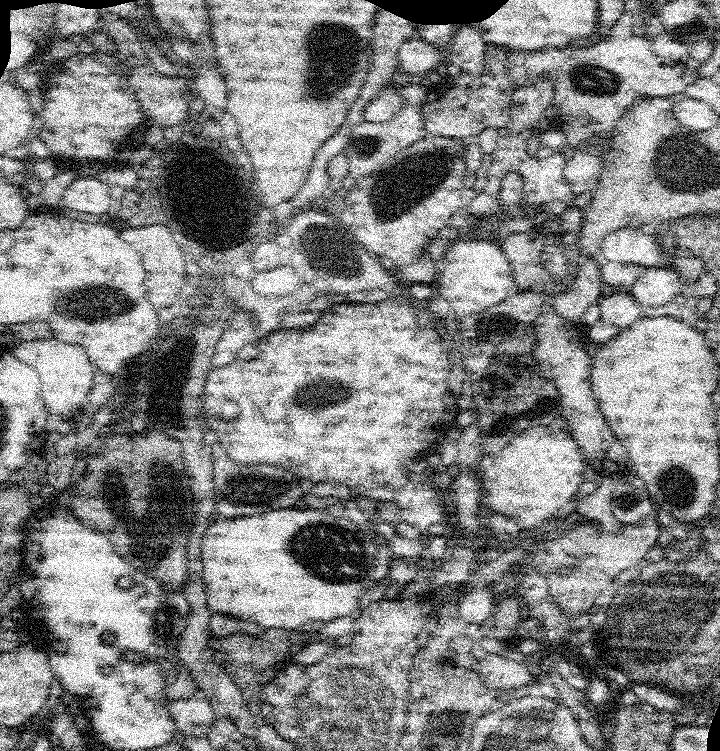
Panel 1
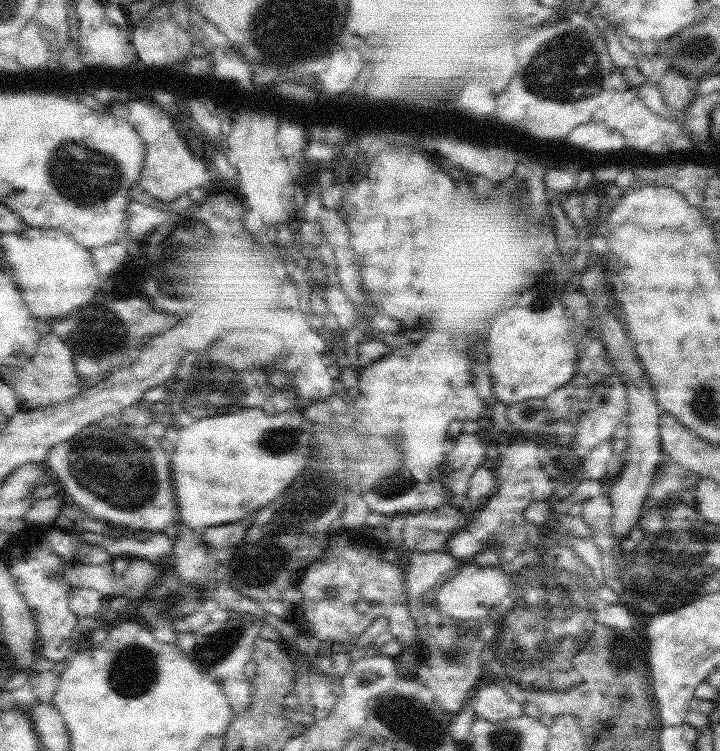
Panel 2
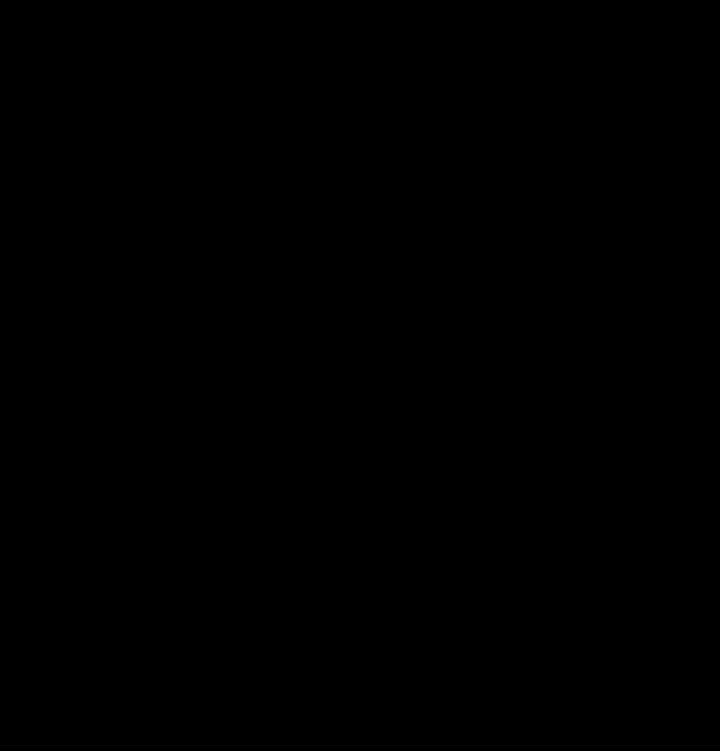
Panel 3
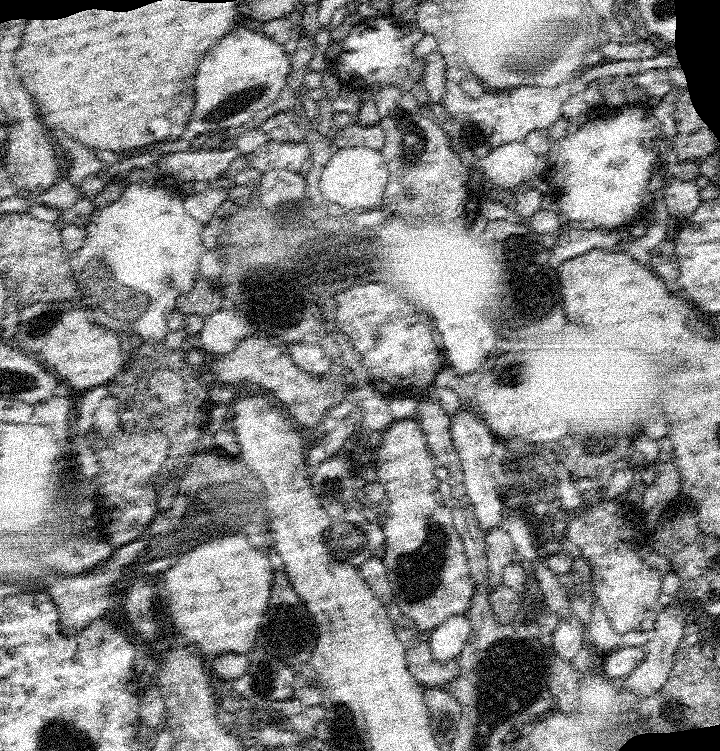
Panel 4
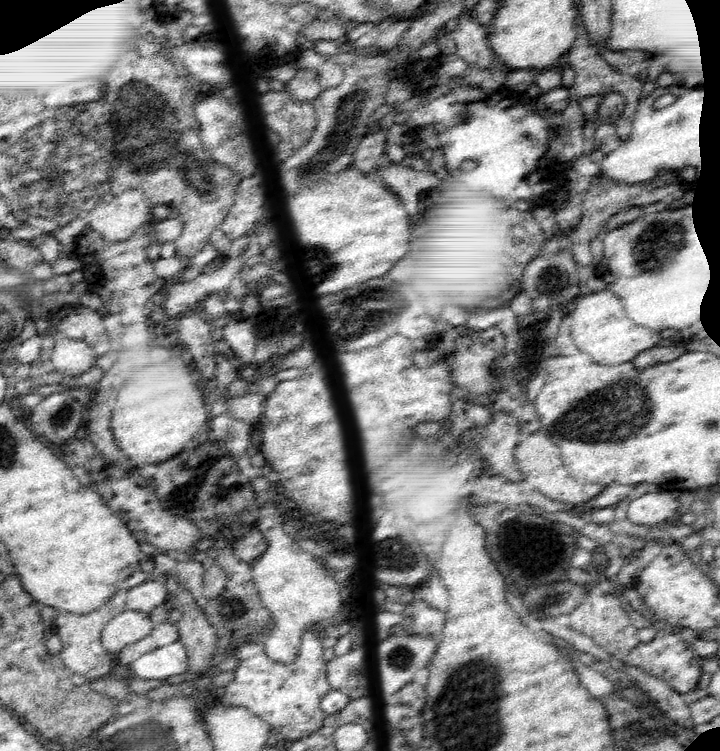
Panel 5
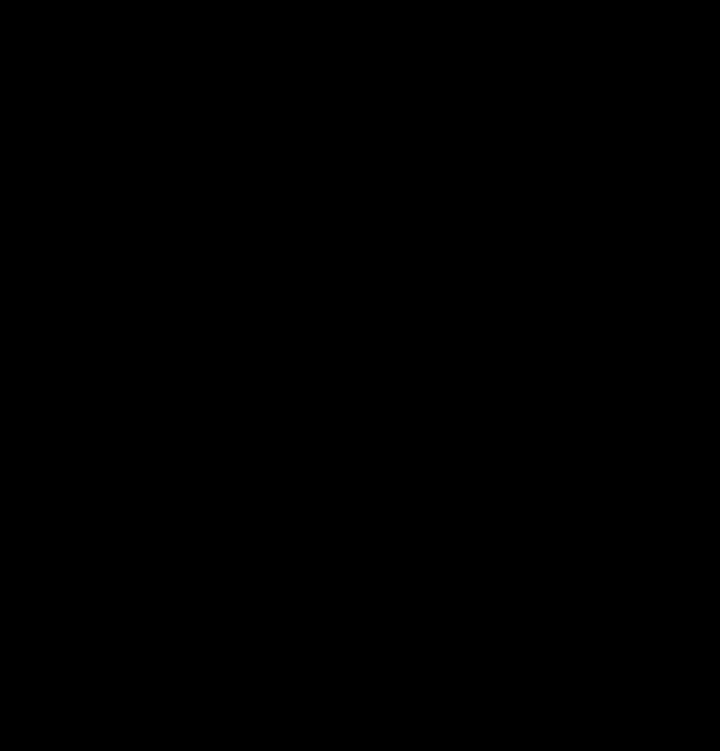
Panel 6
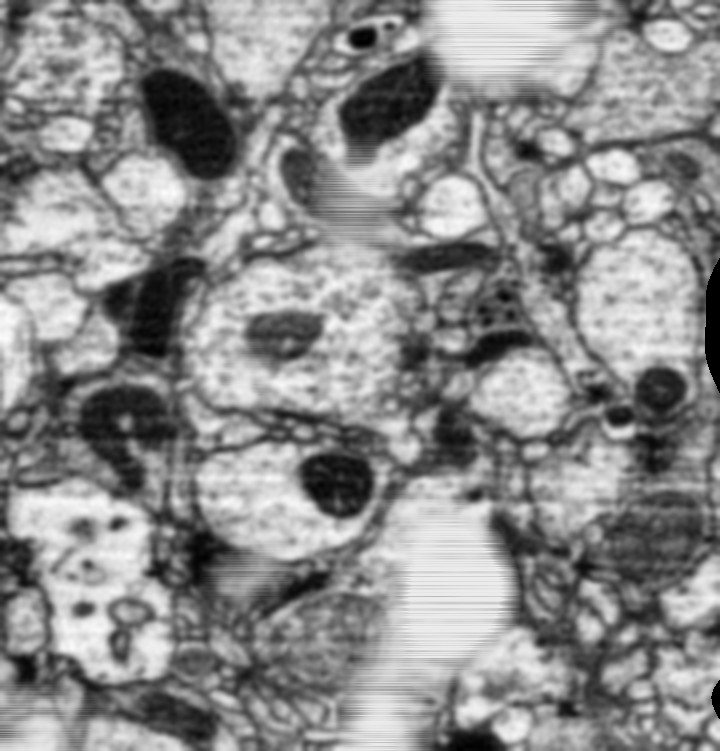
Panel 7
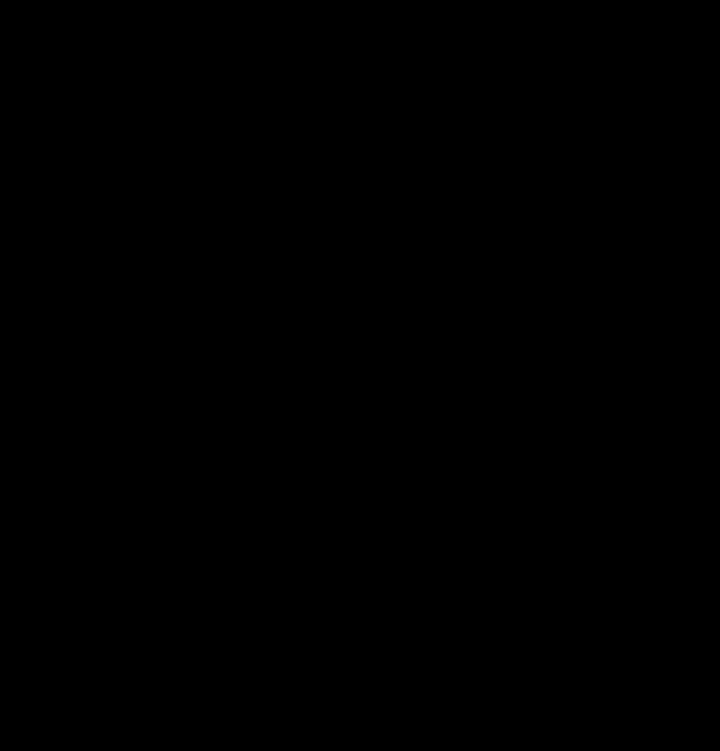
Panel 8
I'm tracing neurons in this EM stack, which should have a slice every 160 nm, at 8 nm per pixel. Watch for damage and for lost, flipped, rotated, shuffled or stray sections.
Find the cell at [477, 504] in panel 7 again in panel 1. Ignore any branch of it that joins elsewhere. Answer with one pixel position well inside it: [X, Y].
[477, 608]

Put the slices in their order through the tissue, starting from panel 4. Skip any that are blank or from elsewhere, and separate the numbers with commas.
4, 2, 5, 1, 7

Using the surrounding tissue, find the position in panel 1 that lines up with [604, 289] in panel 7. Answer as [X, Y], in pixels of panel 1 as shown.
[621, 371]

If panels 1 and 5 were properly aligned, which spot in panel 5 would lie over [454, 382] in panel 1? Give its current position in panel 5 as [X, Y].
[271, 469]

